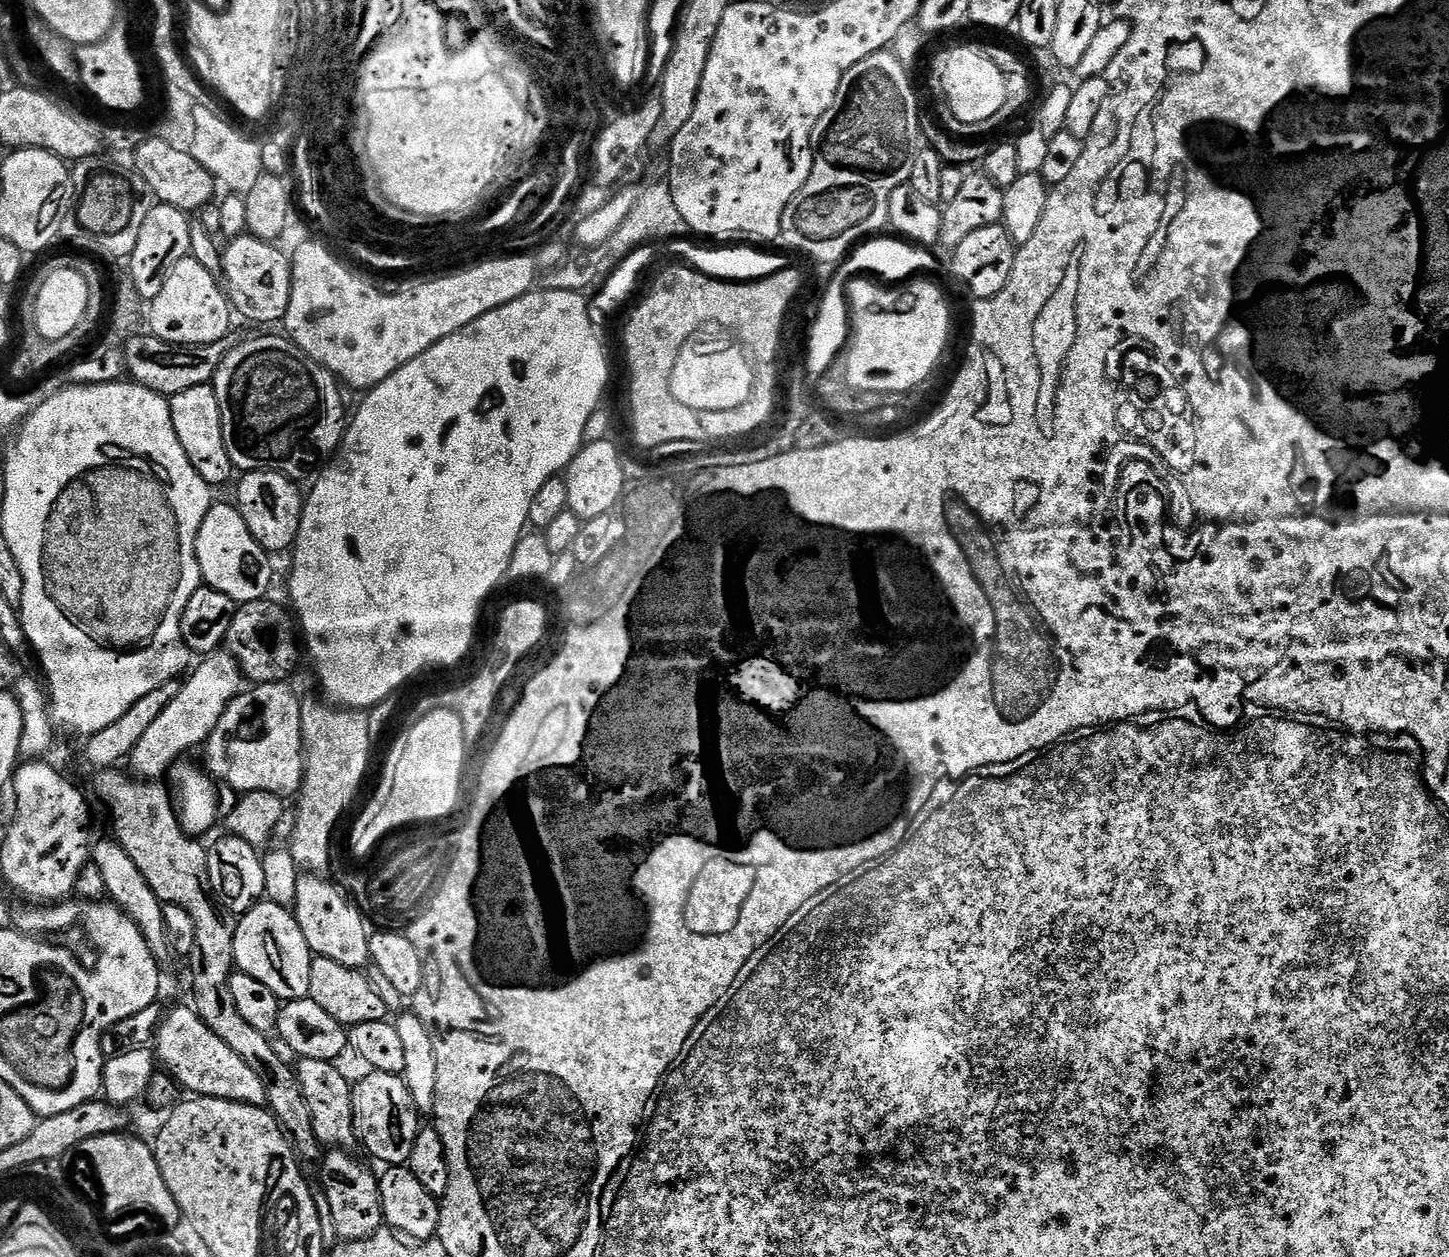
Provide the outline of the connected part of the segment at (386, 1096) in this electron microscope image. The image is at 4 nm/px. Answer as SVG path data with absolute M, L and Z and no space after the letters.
M369 1071L367 1075L351 1087L351 1110L353 1116L354 1132L359 1145L385 1167L401 1167L405 1165L413 1150L420 1129L420 1114L413 1102L409 1088L401 1075L386 1074L385 1072Z

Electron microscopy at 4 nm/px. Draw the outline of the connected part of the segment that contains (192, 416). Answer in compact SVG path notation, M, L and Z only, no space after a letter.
M212 384L194 386L194 390L182 390L182 394L171 397L174 430L186 450L186 456L193 464L194 470L211 486L224 484L228 475L234 472L231 458L226 454L226 446L222 438L222 422L220 407L216 397L216 389Z

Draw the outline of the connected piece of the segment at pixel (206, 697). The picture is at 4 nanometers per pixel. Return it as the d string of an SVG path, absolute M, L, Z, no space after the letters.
M217 650L205 655L201 660L203 661L198 666L196 664L189 673L190 678L181 683L180 690L174 696L170 705L166 706L162 714L158 716L157 721L146 730L133 748L128 762L129 765L132 764L133 770L131 769L131 771L137 777L147 780L158 780L165 777L169 768L183 757L180 755L198 744L203 745L212 736L212 732L217 728L217 724L228 708L229 702L238 696L243 689L244 675L240 669L240 664L231 651Z

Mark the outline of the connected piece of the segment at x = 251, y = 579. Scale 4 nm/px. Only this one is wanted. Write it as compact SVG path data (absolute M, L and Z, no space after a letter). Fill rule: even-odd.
M213 503L202 519L196 542L198 566L207 587L226 594L236 605L263 600L272 588L272 564L269 553L252 537L235 503Z

